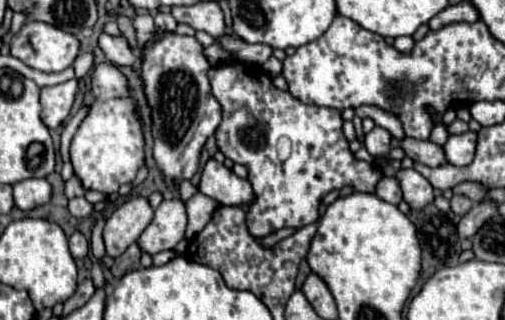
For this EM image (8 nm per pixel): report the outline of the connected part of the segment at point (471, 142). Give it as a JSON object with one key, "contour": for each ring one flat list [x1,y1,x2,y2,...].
{"contour":[[464,132,458,136,450,136,448,142,444,144,444,152,446,152,446,160,454,166,466,166,474,160,476,154,476,132]]}

